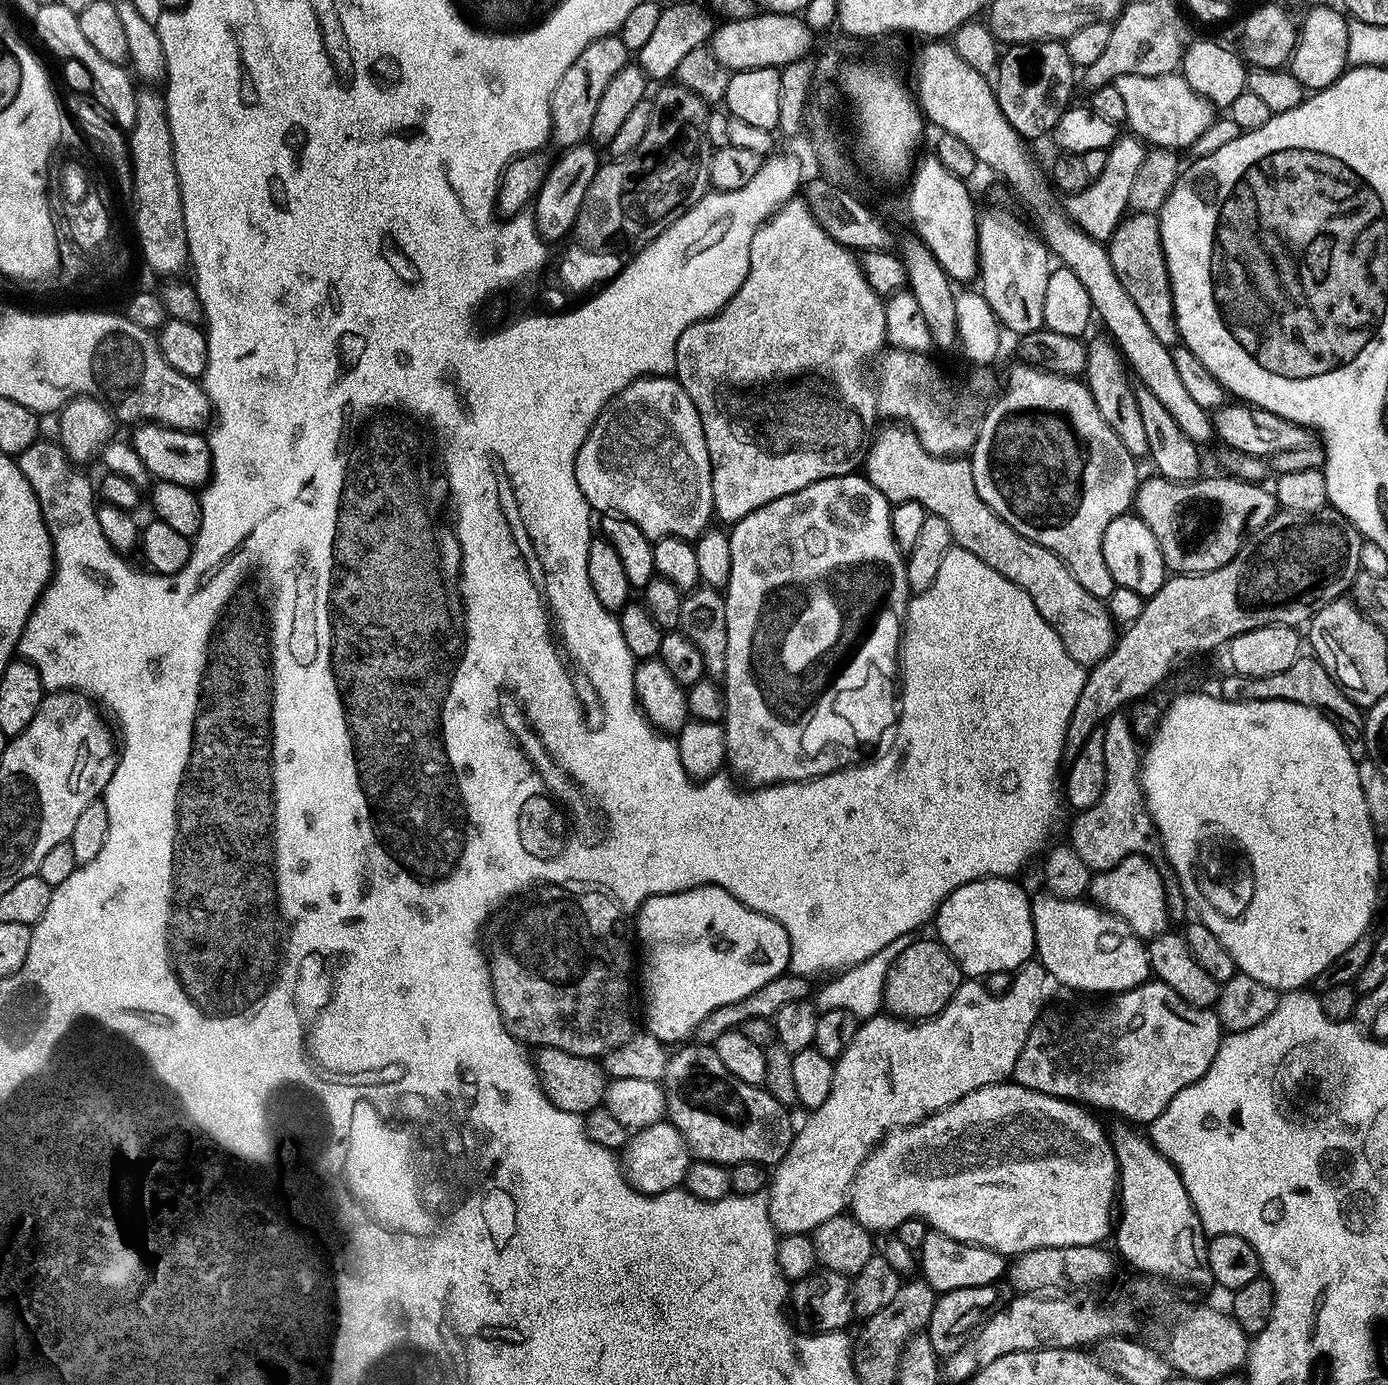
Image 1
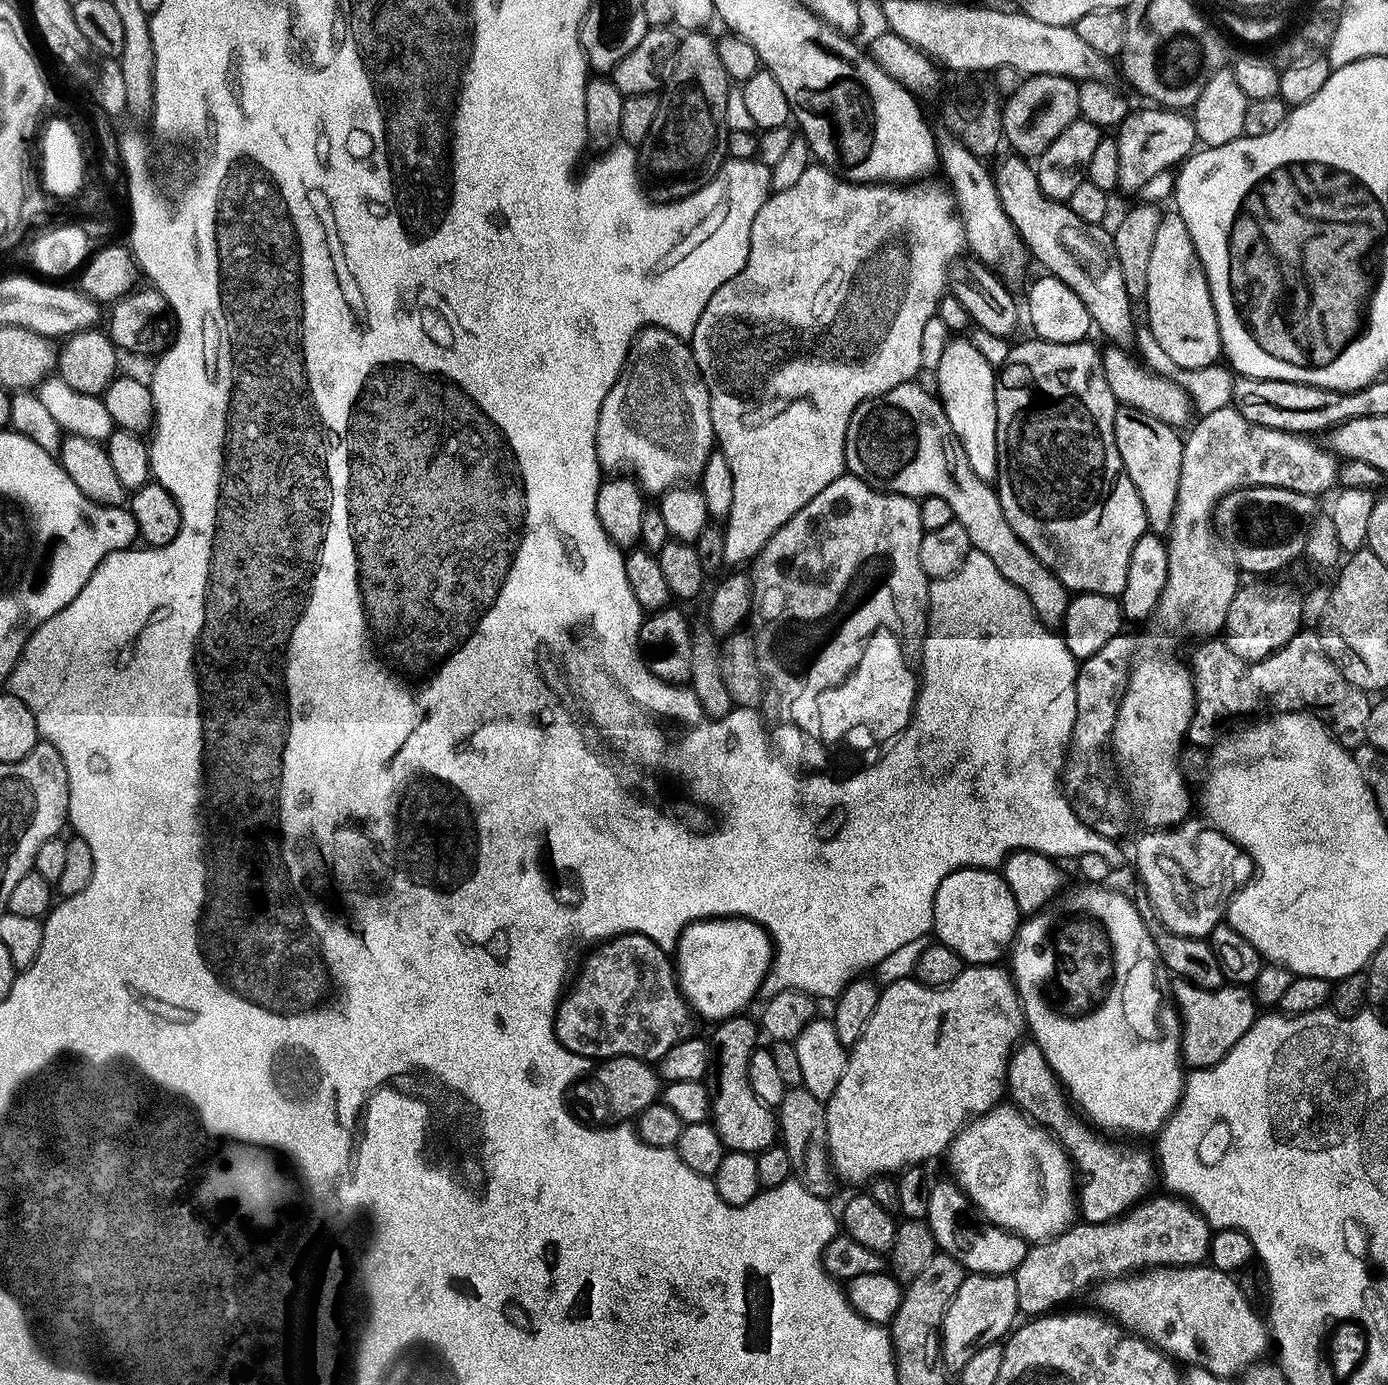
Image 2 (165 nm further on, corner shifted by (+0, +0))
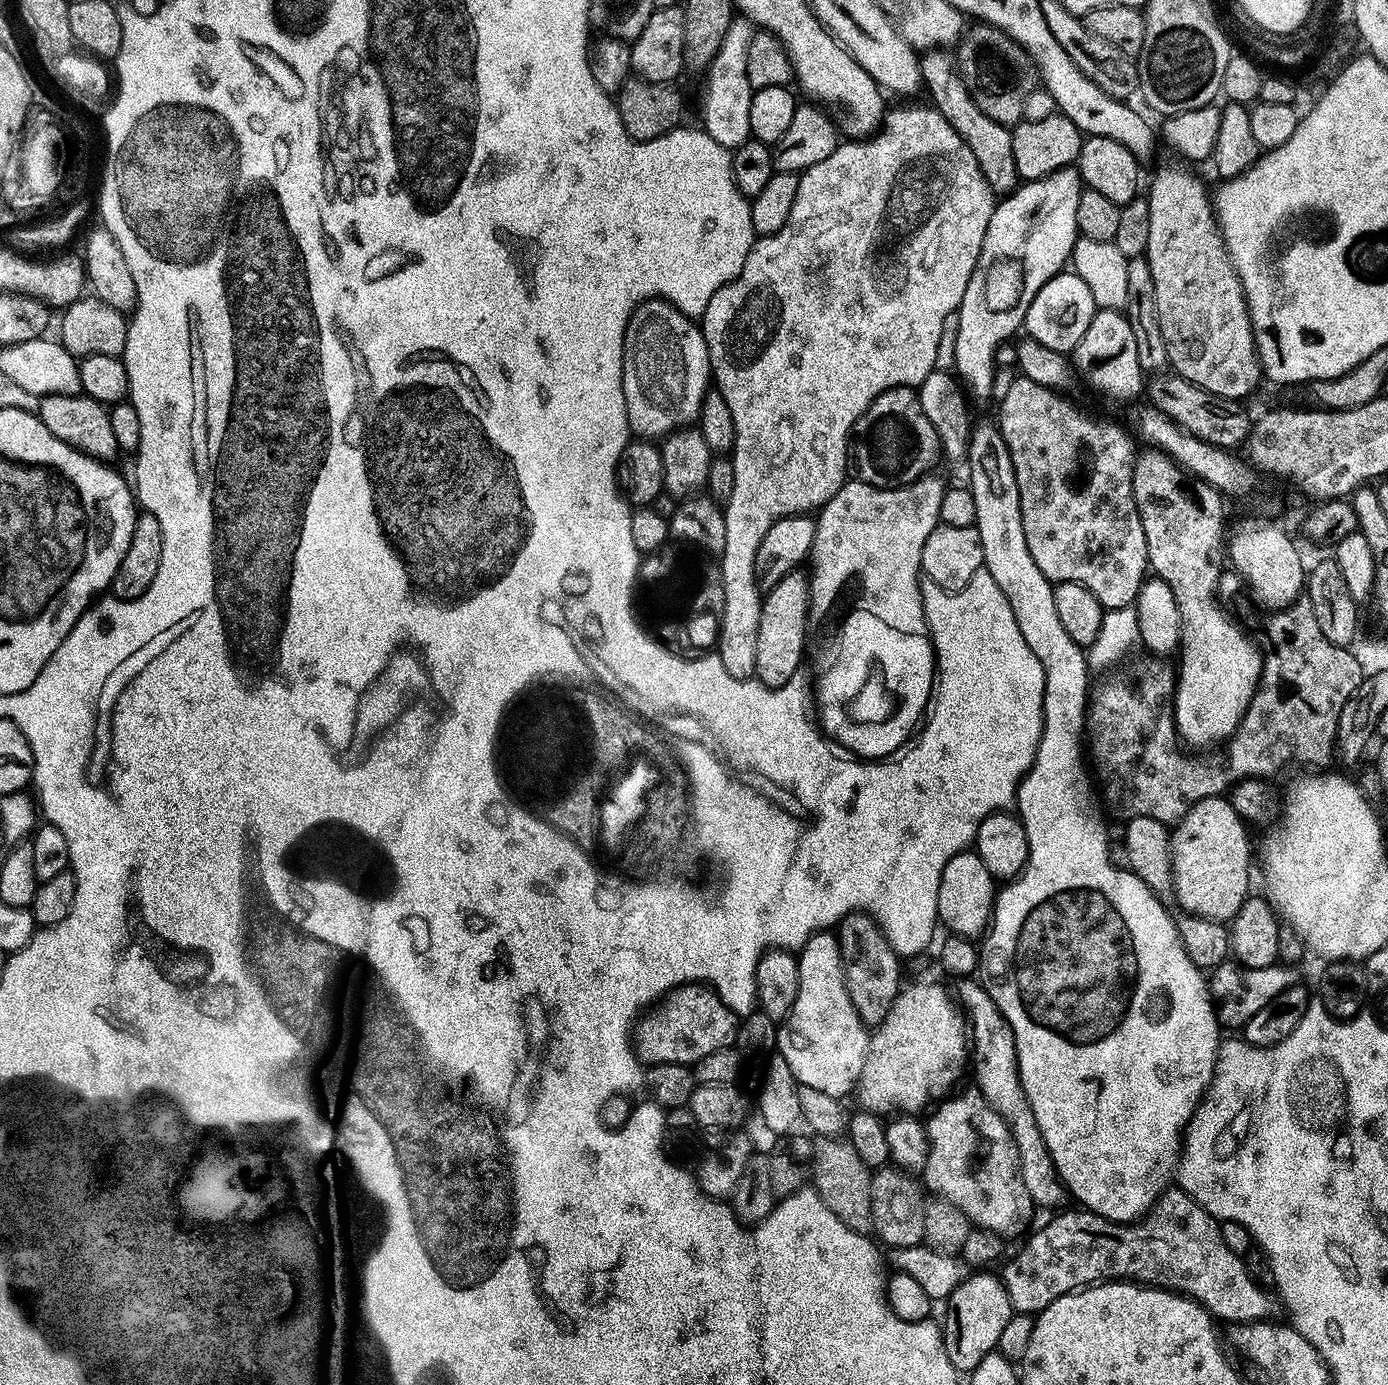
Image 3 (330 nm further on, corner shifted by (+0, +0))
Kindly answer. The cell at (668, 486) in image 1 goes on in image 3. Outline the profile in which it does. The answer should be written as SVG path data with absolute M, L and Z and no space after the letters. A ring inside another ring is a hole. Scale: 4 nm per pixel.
M659 298L646 300L632 311L624 335L624 373L620 376L620 390L626 398L629 429L637 437L663 438L669 432L695 425L711 380L712 367L704 333L693 317L682 315L675 303Z

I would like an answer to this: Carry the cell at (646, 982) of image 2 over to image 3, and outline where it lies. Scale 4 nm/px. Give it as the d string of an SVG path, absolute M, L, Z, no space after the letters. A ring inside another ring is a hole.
M703 983L682 984L651 1005L634 1025L636 1056L645 1065L695 1066L714 1050L731 1048L738 1040L738 1017L722 1002L720 993Z

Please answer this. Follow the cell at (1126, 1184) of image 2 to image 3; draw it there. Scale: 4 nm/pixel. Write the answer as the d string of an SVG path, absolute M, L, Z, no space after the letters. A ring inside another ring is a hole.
M964 978L957 984L960 985L954 988L954 992L958 997L959 1007L966 1013L966 1020L970 1025L970 1048L974 1053L976 1080L980 1083L977 1084L979 1091L983 1092L988 1100L988 1104L994 1106L994 1110L998 1110L998 1114L1008 1123L1008 1129L1012 1131L1012 1137L1016 1143L1016 1153L1020 1155L1022 1182L1026 1182L1026 1190L1030 1190L1030 1198L1032 1199L1033 1205L1035 1205L1036 1208L1059 1209L1061 1207L1059 1204L1062 1203L1063 1200L1066 1200L1066 1189L1060 1180L1060 1176L1056 1172L1056 1167L1050 1158L1050 1154L1046 1150L1044 1139L1038 1130L1038 1122L1034 1118L1034 1110L1030 1110L1030 1102L1026 1098L1026 1090L1020 1081L1020 1071L1018 1070L1018 1062L1016 1061L1014 1030L1010 1026L1010 1022L1006 1022L1002 1010L998 1010L994 998L990 998L990 994L985 990L983 983L981 983L979 979Z

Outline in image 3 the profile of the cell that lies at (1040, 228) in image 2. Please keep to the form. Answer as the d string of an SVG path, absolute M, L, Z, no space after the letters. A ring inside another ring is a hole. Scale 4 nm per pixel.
M928 50L920 56L920 69L924 79L924 88L930 99L931 107L940 111L942 118L958 130L958 134L970 146L986 182L994 190L999 189L999 184L1017 183L1018 177L1014 166L1014 142L1012 141L1012 128L1007 124L994 122L978 106L978 102L972 96L972 90L968 87L964 76L960 72L957 57L948 50Z

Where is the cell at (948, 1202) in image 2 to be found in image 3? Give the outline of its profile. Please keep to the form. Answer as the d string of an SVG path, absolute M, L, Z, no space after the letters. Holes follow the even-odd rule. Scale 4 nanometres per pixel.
M979 1090L964 1092L957 1100L952 1099L945 1099L937 1107L941 1108L926 1120L930 1154L922 1180L927 1191L958 1206L958 1210L962 1210L962 1214L966 1214L968 1221L977 1229L1005 1238L1023 1237L1032 1223L1034 1205L1030 1190L1026 1190L1026 1182L1022 1182L1020 1155L1016 1153L1016 1143L1008 1123L1000 1117L998 1110L994 1110L994 1106L988 1104L983 1092Z

